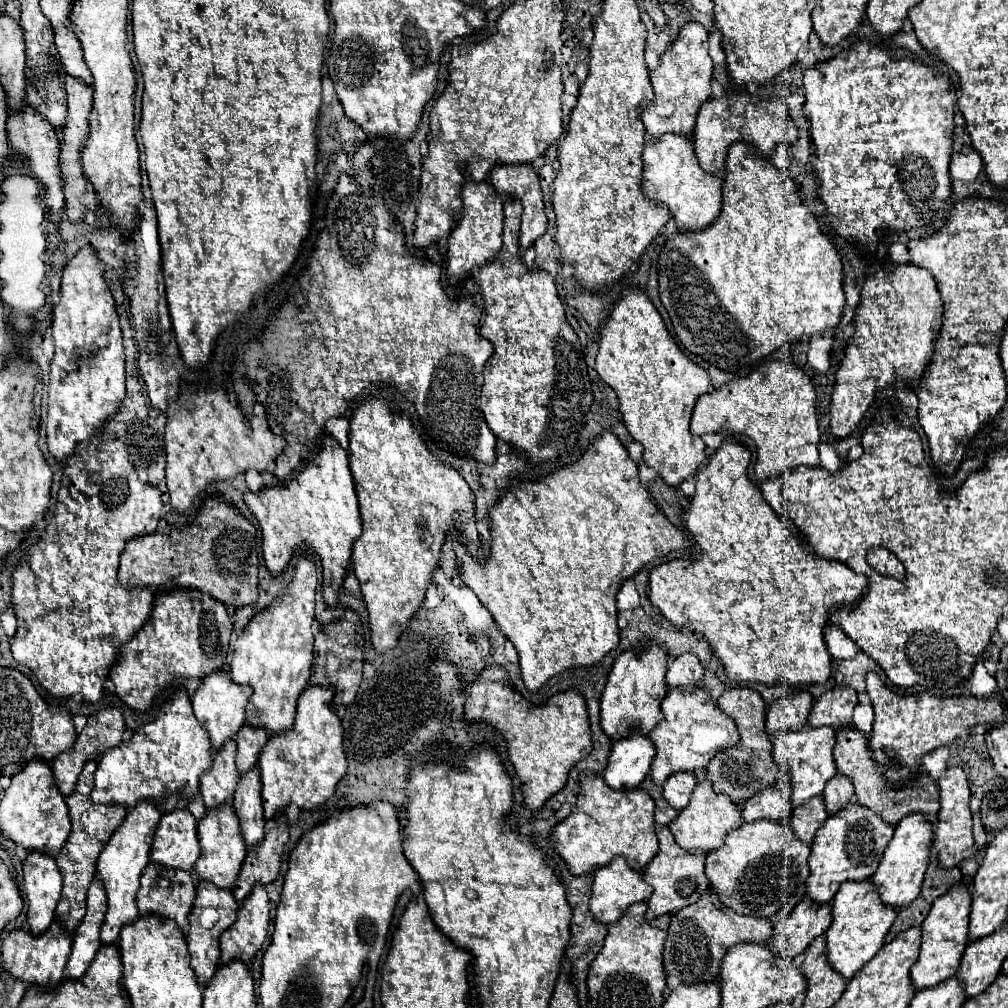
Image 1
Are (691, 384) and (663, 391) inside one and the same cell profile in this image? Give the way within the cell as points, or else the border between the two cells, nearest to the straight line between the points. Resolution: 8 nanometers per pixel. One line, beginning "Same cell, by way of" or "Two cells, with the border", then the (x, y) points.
Same cell, by way of (677, 385)

